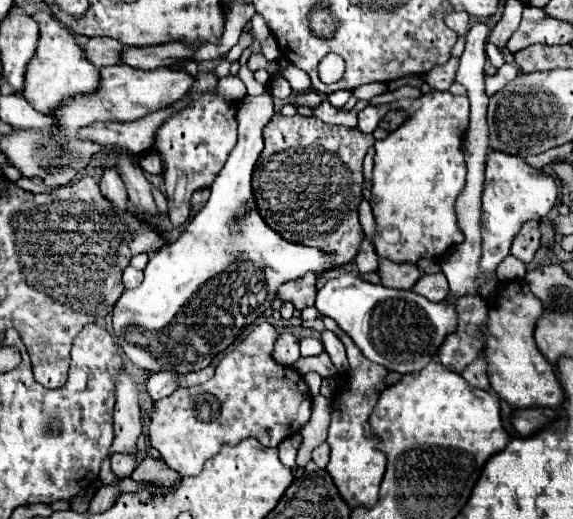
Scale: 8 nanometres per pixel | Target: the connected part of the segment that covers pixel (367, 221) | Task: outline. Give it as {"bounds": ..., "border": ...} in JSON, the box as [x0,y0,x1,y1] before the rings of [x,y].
{"bounds":[359,200,377,240],"border":[[[363,200],[363,204],[361,204],[359,218],[361,218],[361,226],[363,226],[365,236],[367,236],[369,240],[373,240],[373,238],[375,238],[375,234],[377,234],[377,222],[375,222],[375,216],[373,216],[371,206],[369,206],[369,202],[367,202],[367,200]]]}

